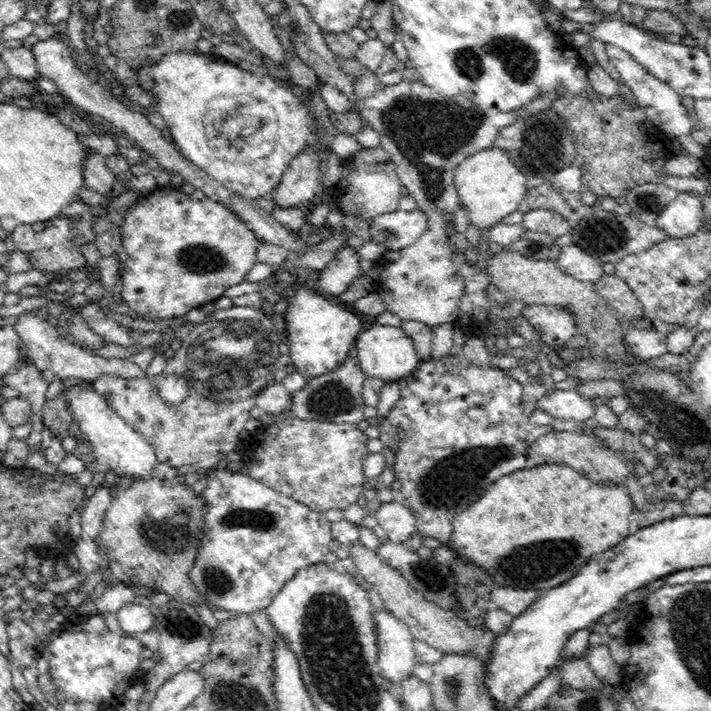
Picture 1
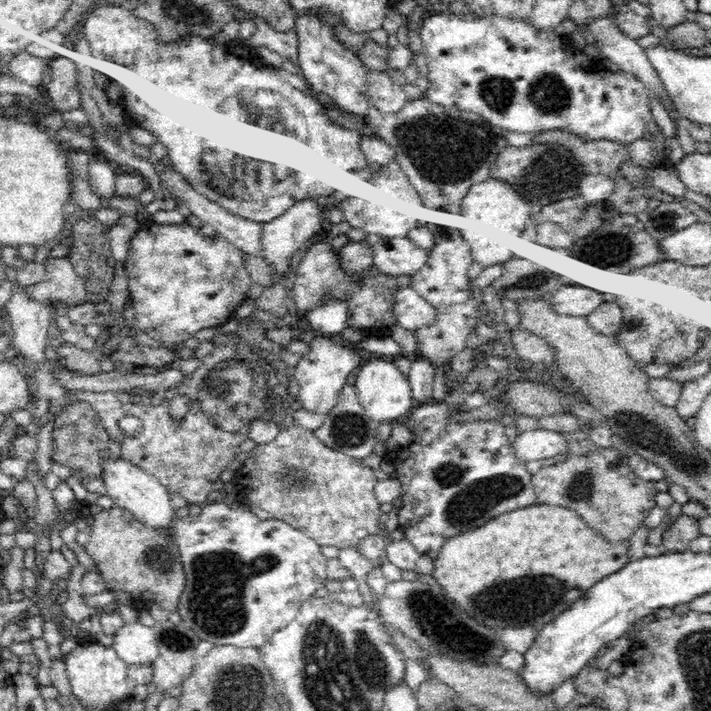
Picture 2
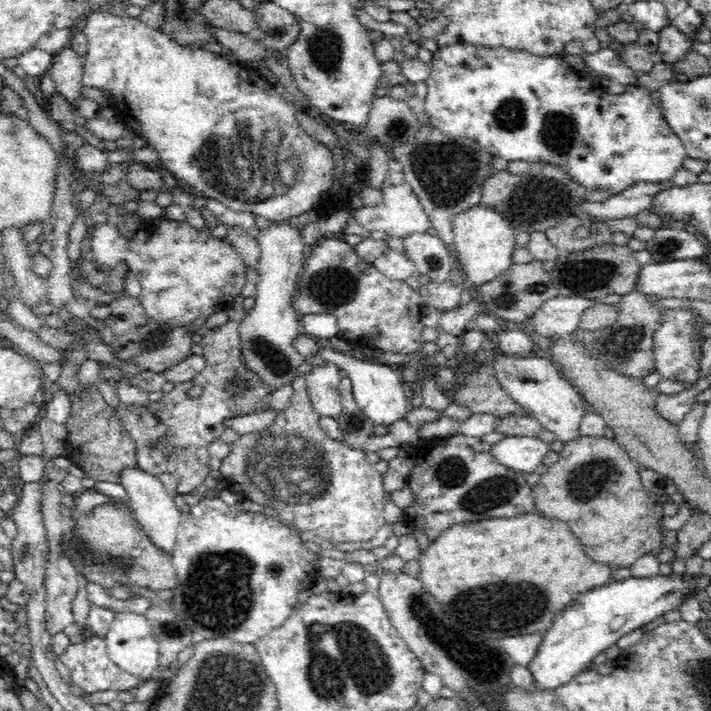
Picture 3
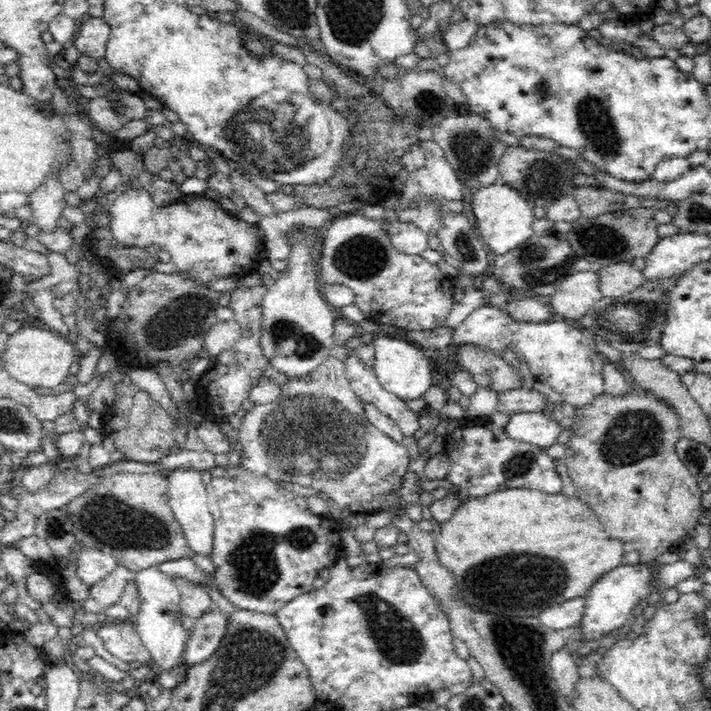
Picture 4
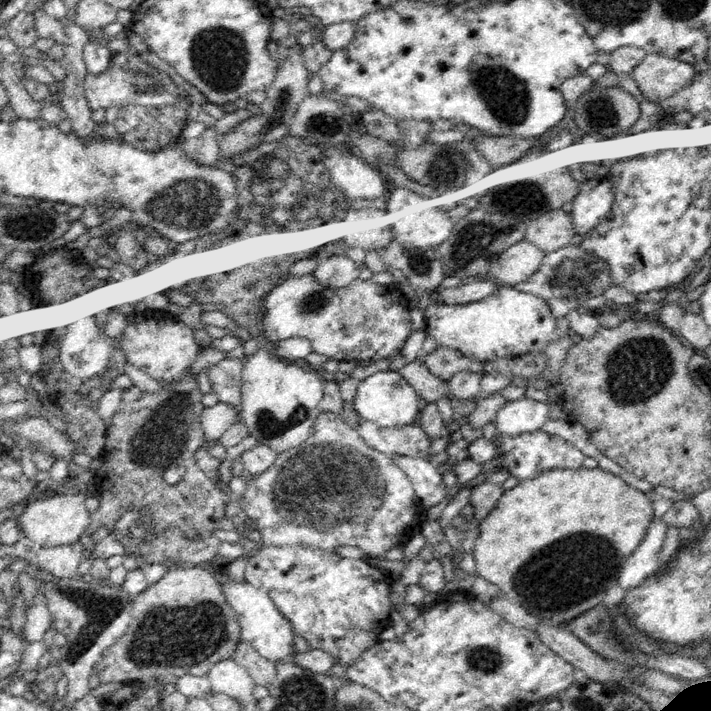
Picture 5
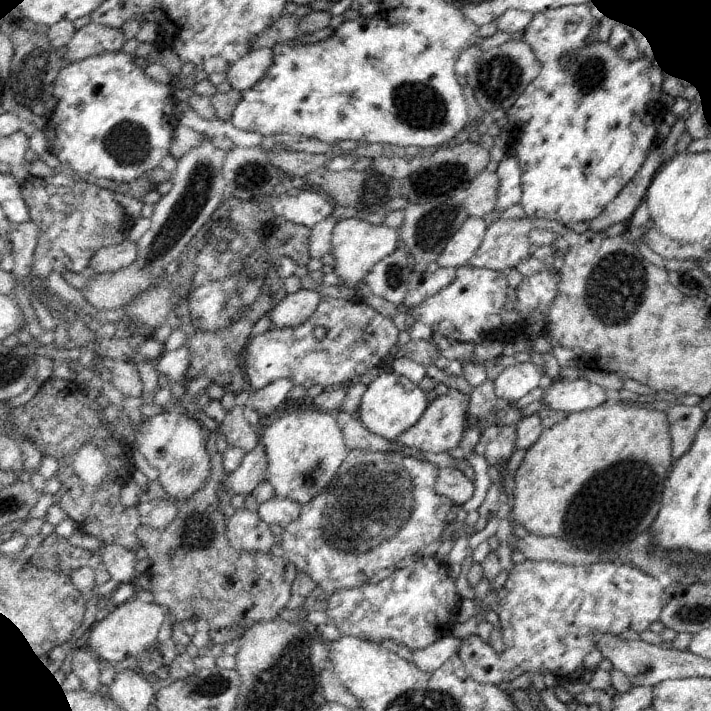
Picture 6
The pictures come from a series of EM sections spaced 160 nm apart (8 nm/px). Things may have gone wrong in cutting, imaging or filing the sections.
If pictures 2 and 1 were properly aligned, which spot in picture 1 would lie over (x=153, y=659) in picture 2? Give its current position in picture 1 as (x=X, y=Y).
(x=154, y=636)

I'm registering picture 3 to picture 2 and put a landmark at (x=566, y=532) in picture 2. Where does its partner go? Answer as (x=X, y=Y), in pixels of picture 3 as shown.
(x=563, y=535)

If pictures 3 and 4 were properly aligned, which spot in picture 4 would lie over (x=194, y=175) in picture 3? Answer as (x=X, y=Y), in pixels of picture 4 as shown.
(x=221, y=145)

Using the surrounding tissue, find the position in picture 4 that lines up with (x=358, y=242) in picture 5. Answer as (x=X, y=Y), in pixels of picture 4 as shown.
(x=423, y=221)

